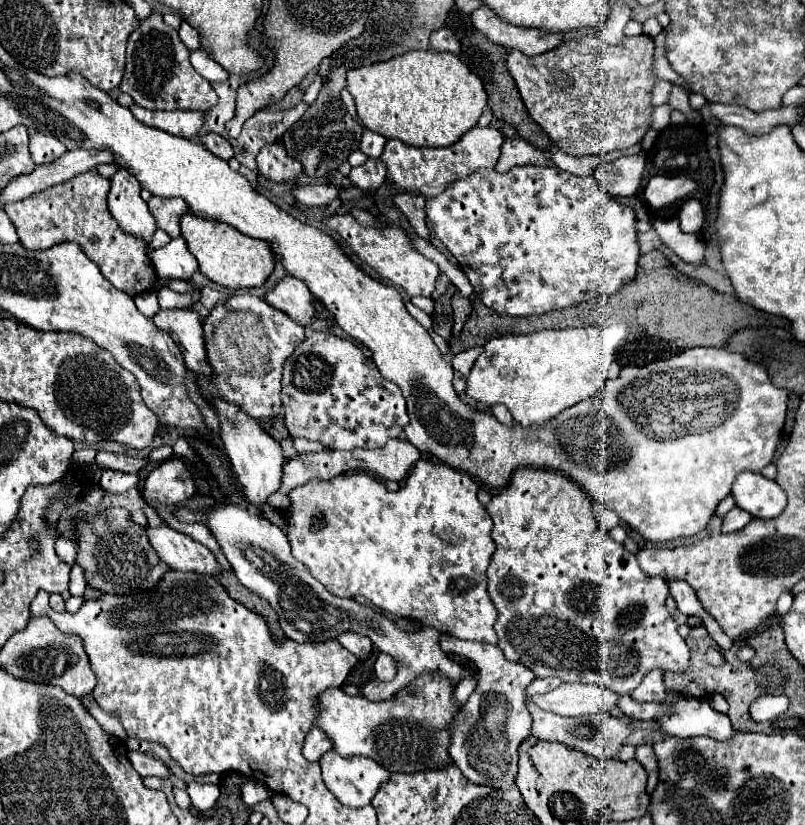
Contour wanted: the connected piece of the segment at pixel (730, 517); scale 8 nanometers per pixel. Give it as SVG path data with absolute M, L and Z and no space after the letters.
M734 506L734 508L724 516L722 532L738 532L738 530L742 530L750 520L752 520L752 516L750 516L746 510Z

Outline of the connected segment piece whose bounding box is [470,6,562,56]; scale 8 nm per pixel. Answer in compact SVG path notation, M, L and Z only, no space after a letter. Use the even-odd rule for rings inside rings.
M480 6L478 10L474 10L470 14L470 22L482 34L486 34L486 38L490 38L494 44L500 44L508 50L518 48L520 52L530 56L548 52L562 44L562 34L550 34L538 28L520 28L520 26L508 24L486 6Z

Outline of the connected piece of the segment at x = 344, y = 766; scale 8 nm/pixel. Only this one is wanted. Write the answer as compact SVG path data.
M324 754L320 758L320 766L322 766L322 776L324 776L328 790L340 800L340 804L344 804L348 808L368 806L372 802L374 794L378 792L378 788L390 780L390 772L366 756L344 758L340 754Z

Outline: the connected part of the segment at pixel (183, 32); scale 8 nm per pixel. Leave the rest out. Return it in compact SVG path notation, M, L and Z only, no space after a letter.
M182 22L182 26L180 26L178 32L180 32L180 40L184 42L184 46L186 46L190 52L198 50L198 32L196 32L190 24Z

